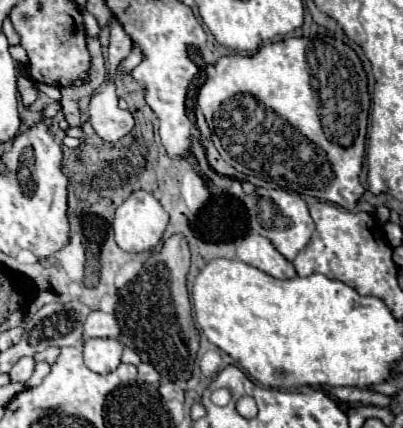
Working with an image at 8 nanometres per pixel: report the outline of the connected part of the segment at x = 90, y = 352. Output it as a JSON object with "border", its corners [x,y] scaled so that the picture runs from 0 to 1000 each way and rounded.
{"border":[[[218,792],[208,801],[208,848],[233,871],[263,876],[298,853],[303,806],[288,792]]]}

